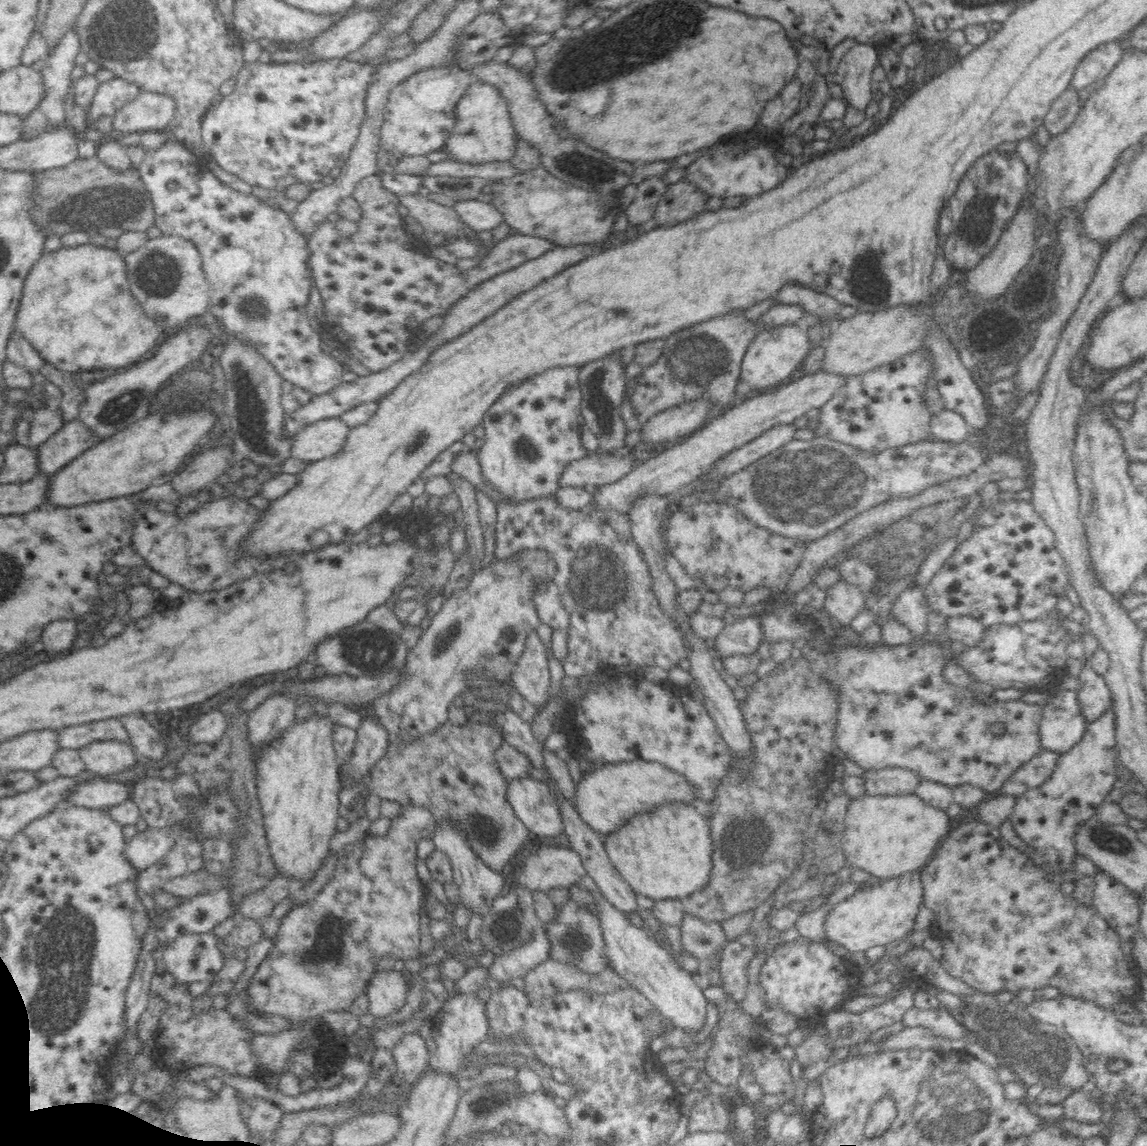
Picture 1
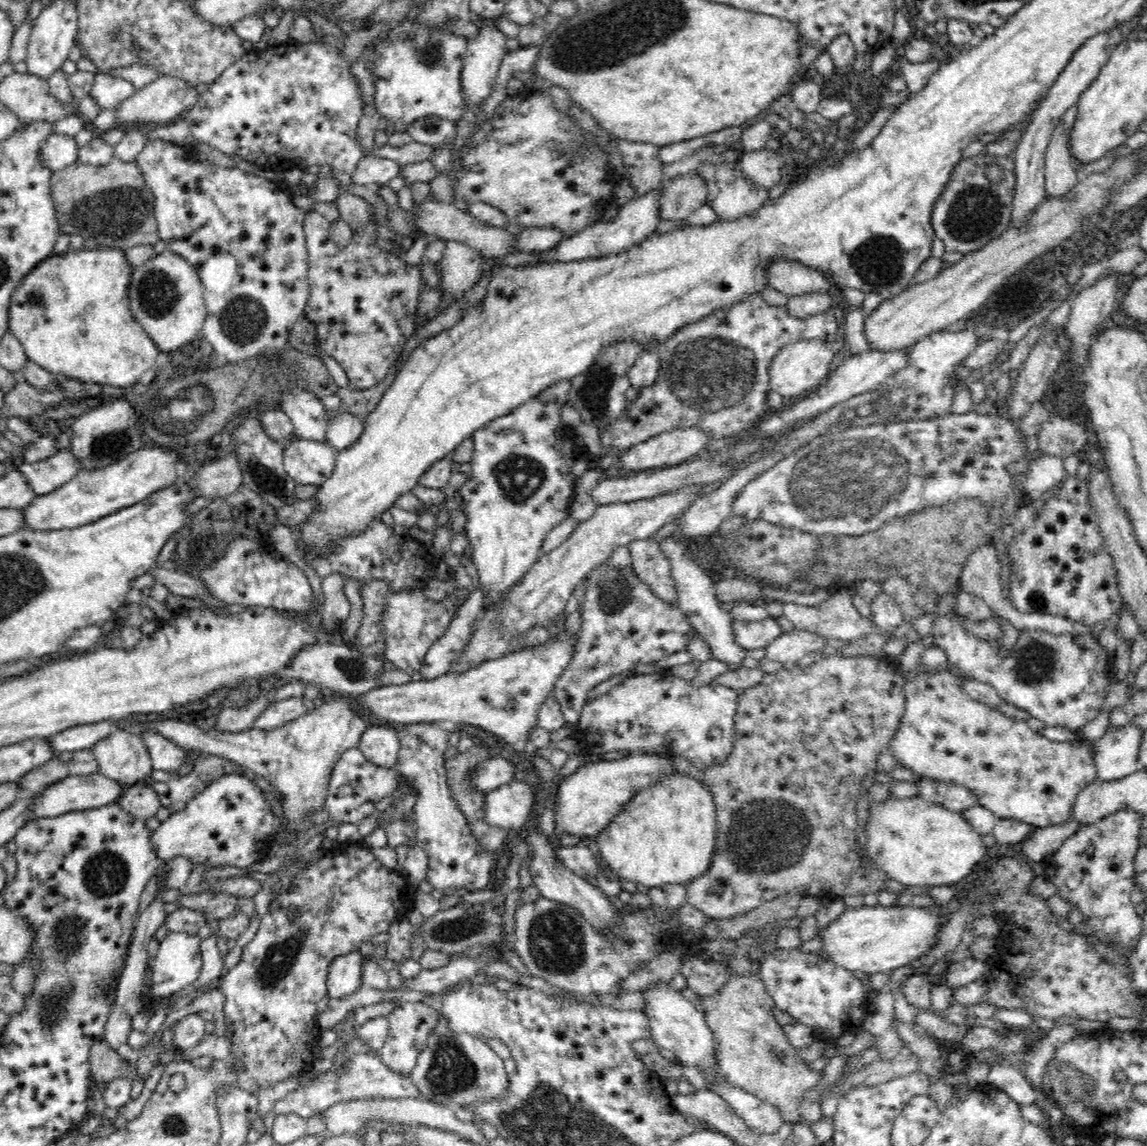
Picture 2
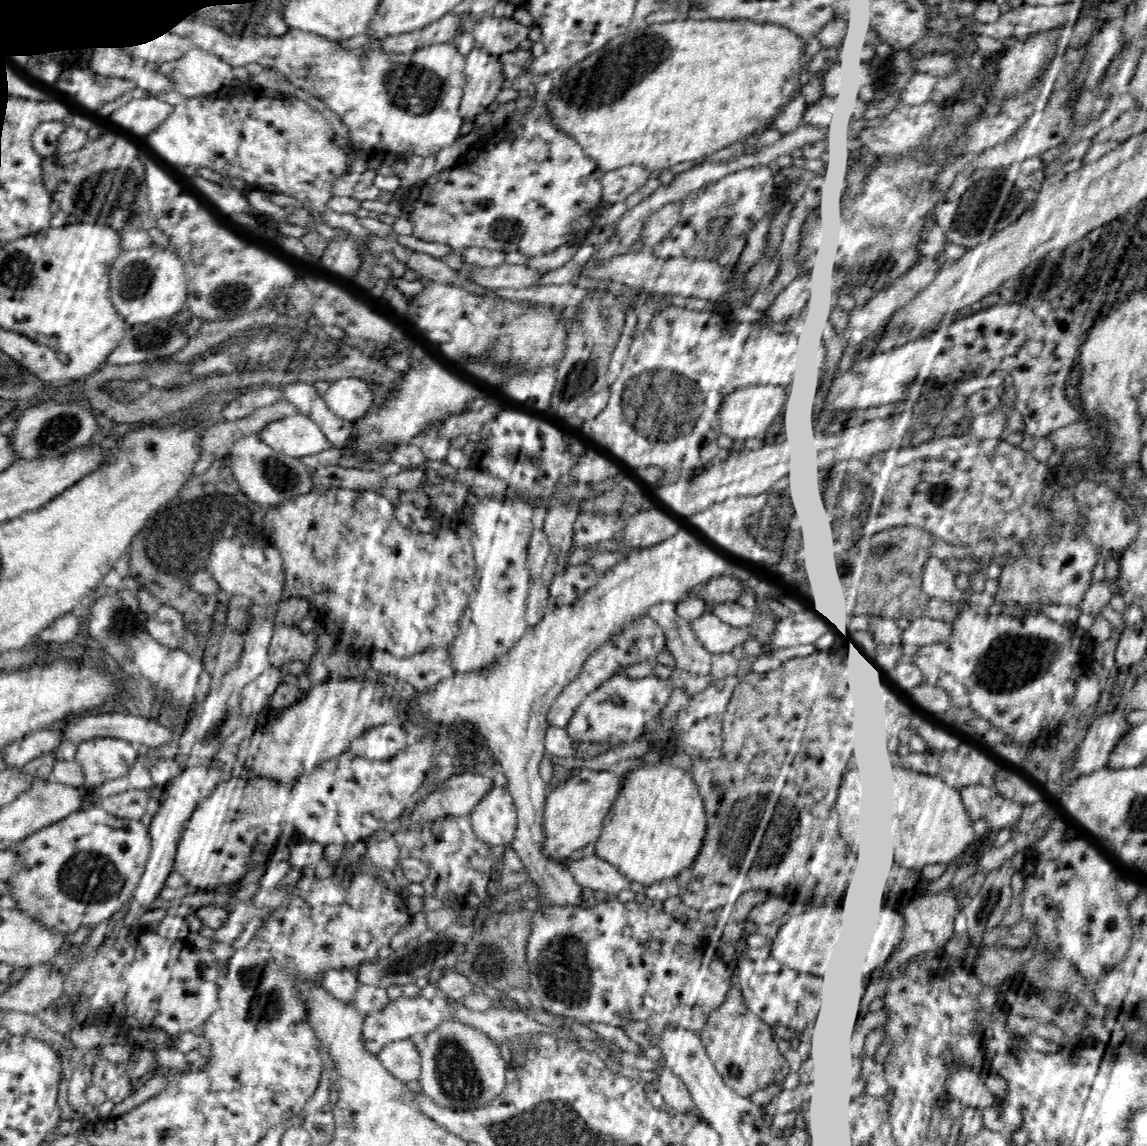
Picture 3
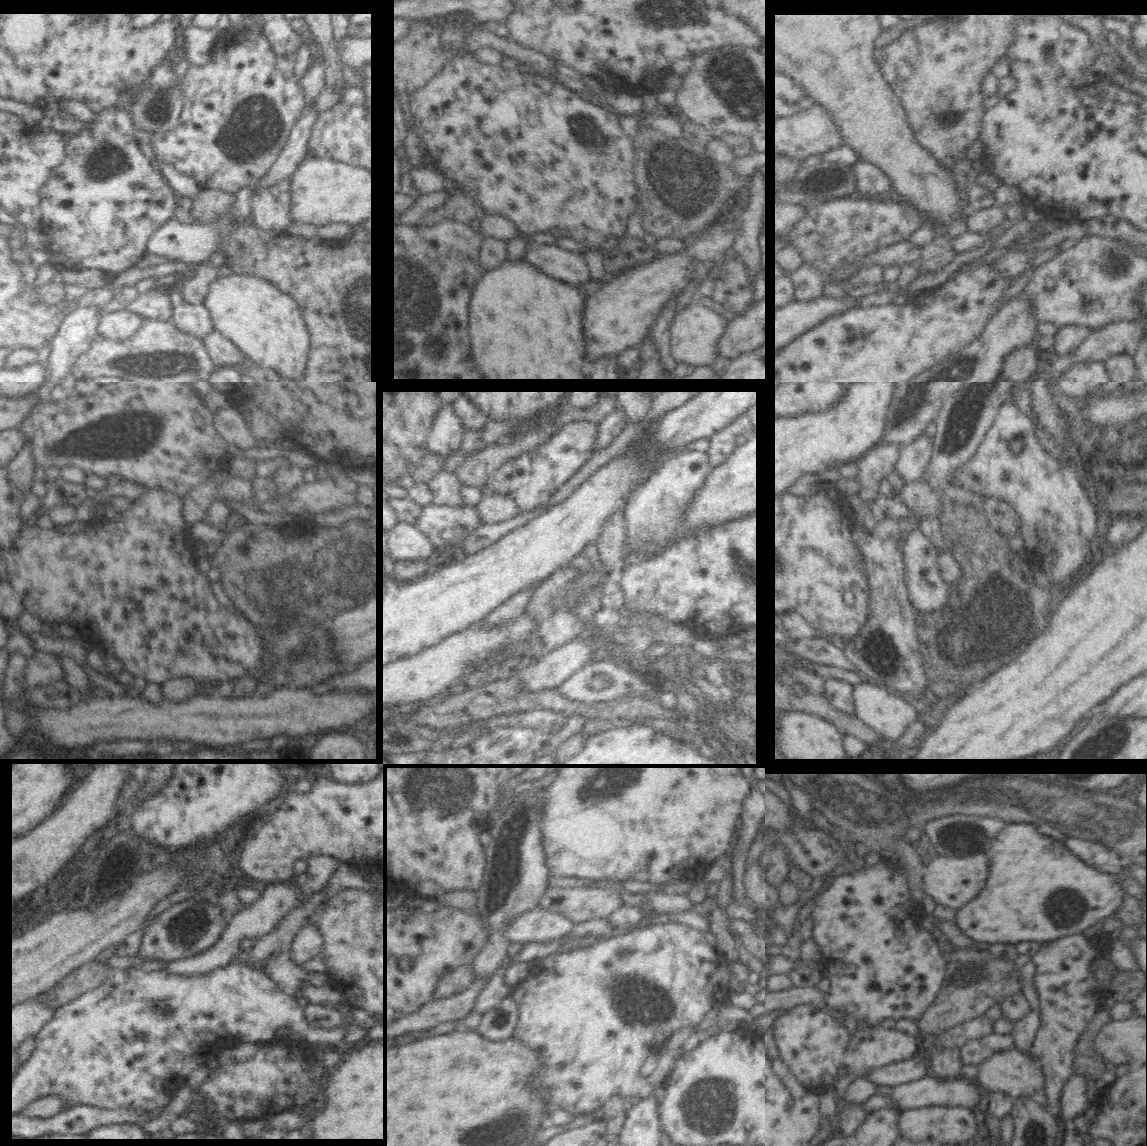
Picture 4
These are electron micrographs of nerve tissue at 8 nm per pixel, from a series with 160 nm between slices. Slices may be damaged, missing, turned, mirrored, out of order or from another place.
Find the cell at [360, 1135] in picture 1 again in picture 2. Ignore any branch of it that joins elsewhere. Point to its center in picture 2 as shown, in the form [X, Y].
[348, 1117]

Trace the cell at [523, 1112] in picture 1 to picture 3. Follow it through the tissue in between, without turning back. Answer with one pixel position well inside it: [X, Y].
[462, 1068]

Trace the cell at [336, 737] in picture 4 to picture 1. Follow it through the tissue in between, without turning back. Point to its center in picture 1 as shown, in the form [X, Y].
[776, 355]

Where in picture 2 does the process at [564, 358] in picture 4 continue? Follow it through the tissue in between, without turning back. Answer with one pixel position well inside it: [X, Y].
[665, 836]

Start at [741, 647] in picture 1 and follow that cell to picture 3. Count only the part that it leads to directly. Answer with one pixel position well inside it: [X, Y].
[715, 637]

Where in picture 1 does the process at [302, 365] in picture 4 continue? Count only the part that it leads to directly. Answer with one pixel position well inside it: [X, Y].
[894, 836]

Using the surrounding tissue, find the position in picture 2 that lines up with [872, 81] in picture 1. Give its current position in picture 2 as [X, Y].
[855, 79]

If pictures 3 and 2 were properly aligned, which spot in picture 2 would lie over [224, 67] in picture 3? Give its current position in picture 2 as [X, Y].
[254, 39]

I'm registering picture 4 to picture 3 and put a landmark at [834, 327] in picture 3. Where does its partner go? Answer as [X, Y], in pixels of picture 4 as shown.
[312, 840]

